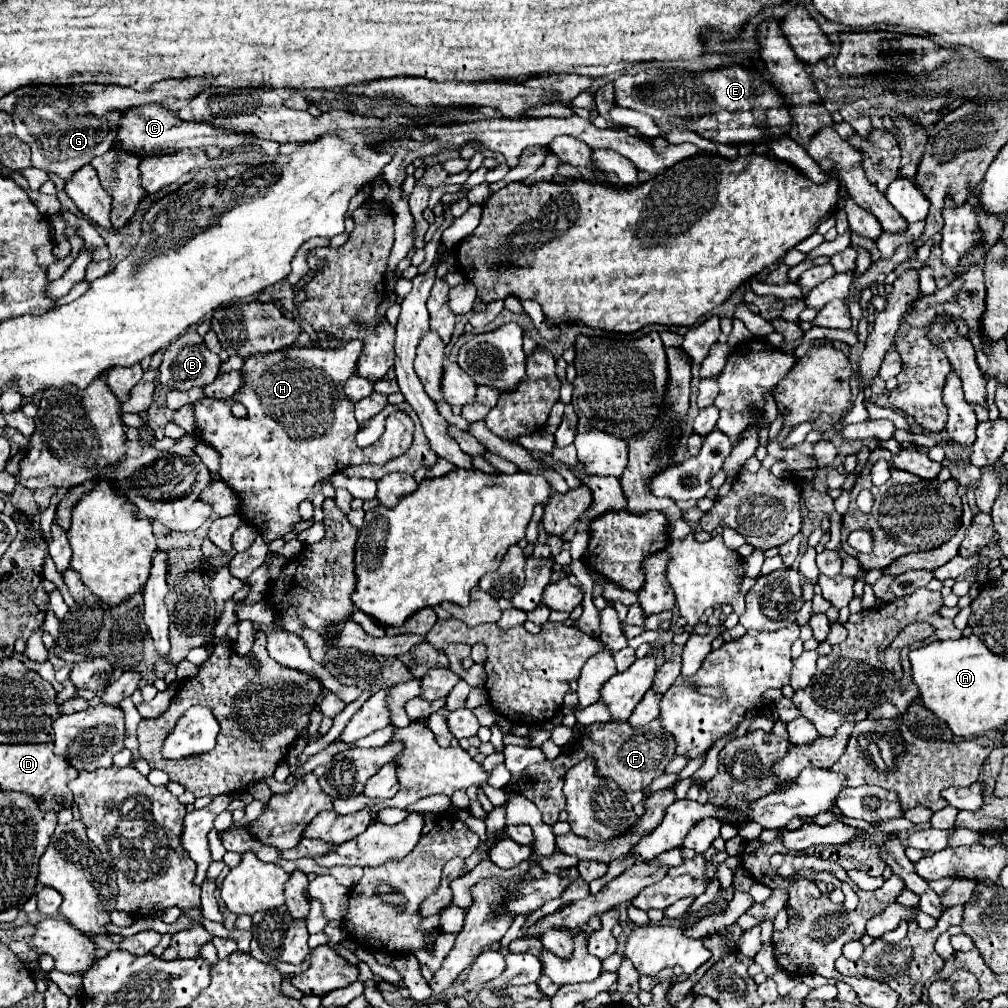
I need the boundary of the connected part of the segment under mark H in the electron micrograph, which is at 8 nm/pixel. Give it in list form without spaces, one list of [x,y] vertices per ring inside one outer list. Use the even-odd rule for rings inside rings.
[[[352,340],[340,350],[324,348],[284,348],[270,354],[256,354],[246,358],[242,366],[244,388],[228,400],[208,400],[202,398],[194,404],[194,418],[198,424],[196,434],[206,444],[220,452],[220,478],[242,498],[240,514],[246,524],[254,526],[264,534],[266,542],[282,538],[292,532],[292,526],[300,520],[298,504],[308,498],[308,492],[318,480],[332,476],[352,464],[384,464],[396,456],[402,456],[412,444],[414,422],[404,410],[396,410],[386,418],[384,434],[368,448],[356,444],[356,418],[354,404],[344,396],[344,382],[356,372],[356,360],[364,350],[362,340]],[[232,402],[242,402],[248,410],[246,418],[236,418],[230,412]]]

